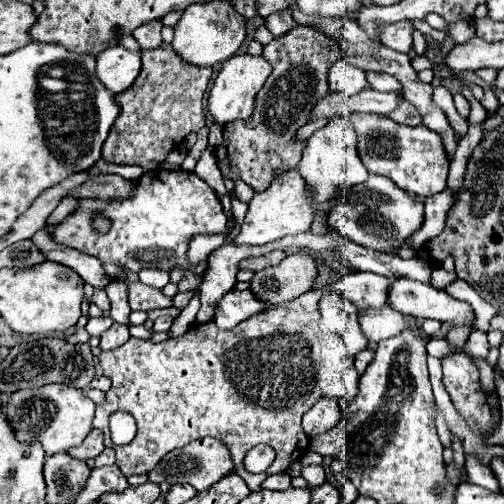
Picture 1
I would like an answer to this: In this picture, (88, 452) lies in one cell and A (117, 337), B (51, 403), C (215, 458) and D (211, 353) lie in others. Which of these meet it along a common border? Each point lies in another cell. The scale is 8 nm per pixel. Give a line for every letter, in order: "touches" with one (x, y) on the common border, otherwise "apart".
A: apart
B: touches (82, 440)
C: apart
D: touches (102, 433)

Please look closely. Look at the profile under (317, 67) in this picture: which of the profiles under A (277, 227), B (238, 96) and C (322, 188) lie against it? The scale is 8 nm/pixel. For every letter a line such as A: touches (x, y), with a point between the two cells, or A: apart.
A: touches (273, 177)
B: touches (256, 94)
C: touches (301, 154)

